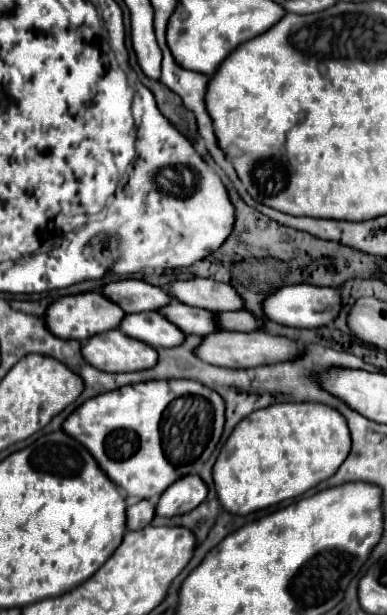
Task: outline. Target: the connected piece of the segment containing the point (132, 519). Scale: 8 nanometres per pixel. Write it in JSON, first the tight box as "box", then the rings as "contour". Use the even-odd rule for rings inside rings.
{"box":[126,500,156,530],"contour":[[[140,500],[134,506],[128,506],[126,510],[126,530],[140,530],[148,526],[154,518],[156,500]]]}

